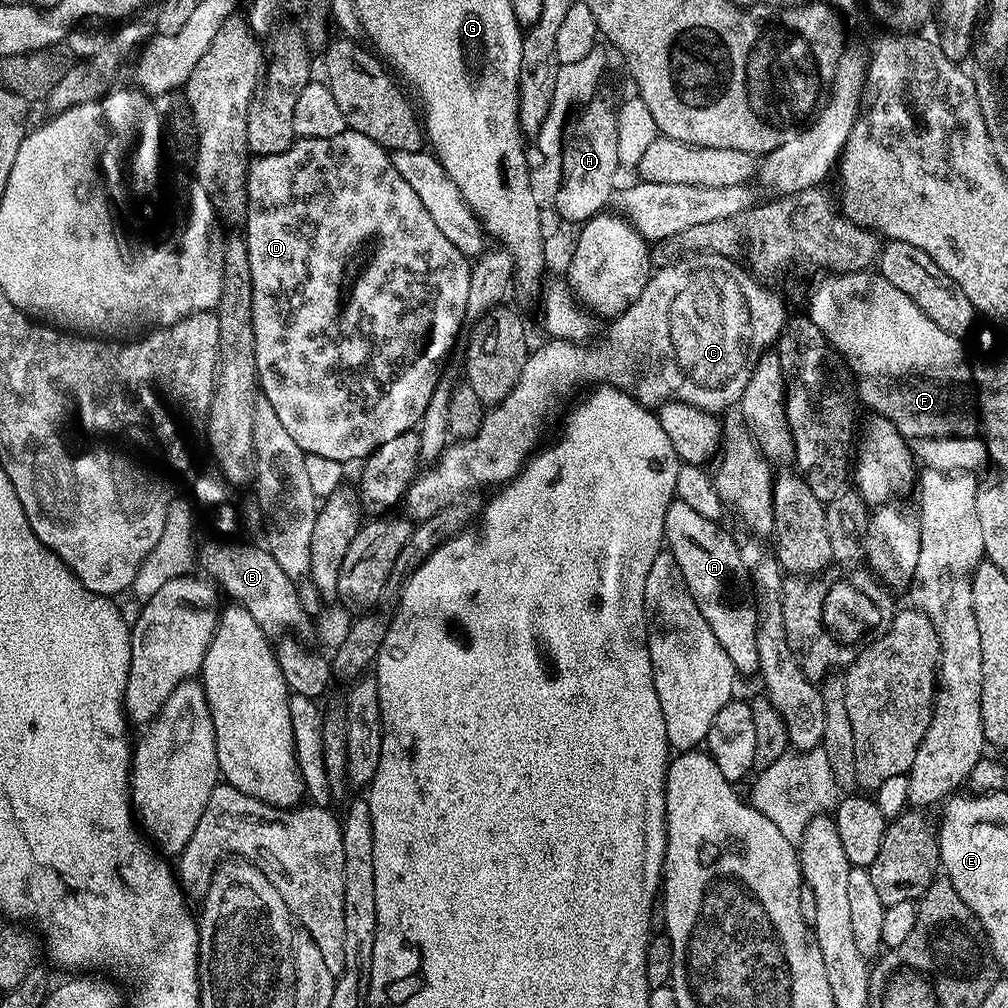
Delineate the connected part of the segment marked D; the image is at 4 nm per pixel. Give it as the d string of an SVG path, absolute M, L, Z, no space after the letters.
M351 130L342 134L334 134L334 138L297 138L292 141L292 145L278 154L269 156L257 156L249 163L248 166L248 218L246 221L246 239L248 241L248 253L250 254L250 276L252 278L252 289L254 290L254 352L256 353L256 378L258 381L259 391L274 406L274 414L278 414L278 422L298 442L298 446L309 456L318 458L334 458L334 462L348 466L351 460L363 462L368 459L368 455L378 446L386 442L391 442L393 438L398 438L398 434L411 432L419 425L423 418L424 411L430 403L431 395L442 381L440 367L444 364L444 359L452 352L452 347L456 344L456 339L460 336L460 327L466 324L465 316L467 294L470 287L471 267L469 257L462 255L458 246L453 246L450 241L444 237L442 230L434 226L430 213L426 206L422 206L418 194L414 194L414 189L409 186L403 179L398 170L394 170L394 162L391 155L384 149L381 144L375 144L366 134L358 134Z

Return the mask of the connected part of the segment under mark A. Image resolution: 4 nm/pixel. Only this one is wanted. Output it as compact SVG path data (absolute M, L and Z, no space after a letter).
M674 502L666 510L664 519L664 544L670 554L674 554L674 562L682 570L682 578L694 598L698 602L698 610L706 622L710 622L710 630L714 630L714 638L722 642L722 650L730 654L730 662L736 667L741 677L759 673L758 662L758 614L756 613L756 595L752 593L752 581L748 579L746 566L742 566L742 554L737 537L731 536L717 521L697 514L691 506Z

